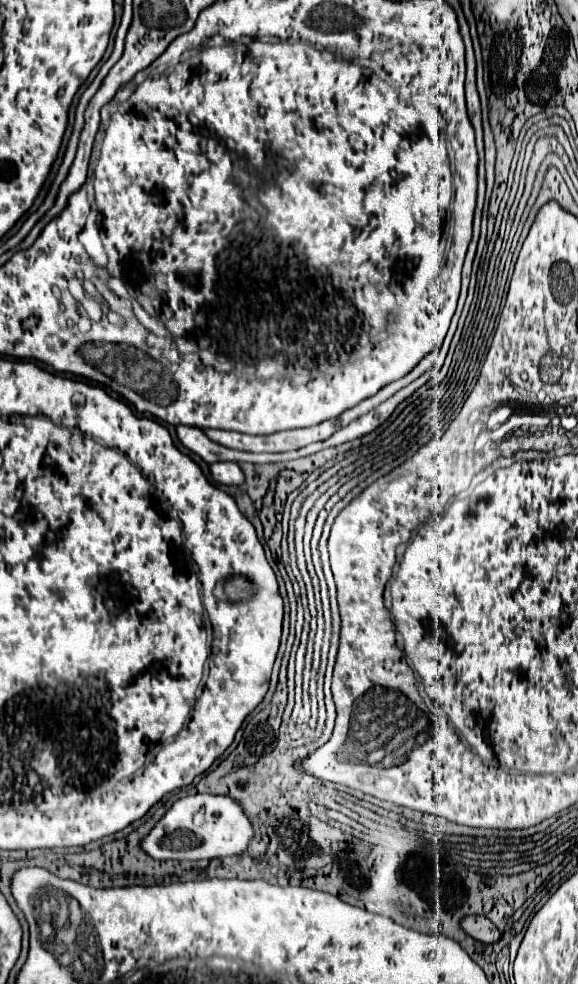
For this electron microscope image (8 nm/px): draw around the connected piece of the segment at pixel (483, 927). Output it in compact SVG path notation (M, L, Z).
M465 917L461 921L461 927L477 941L489 943L489 937L501 937L499 929L487 919L487 917Z

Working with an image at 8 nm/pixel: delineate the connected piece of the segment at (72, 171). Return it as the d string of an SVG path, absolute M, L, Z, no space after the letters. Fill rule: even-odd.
M79 139L79 145L77 145L77 153L75 153L75 159L69 167L69 173L65 177L65 181L61 183L59 187L59 195L53 203L53 213L61 213L61 209L67 205L67 197L71 193L75 193L83 183L85 183L85 177L87 177L87 163L89 163L89 155L91 155L91 145L93 141L87 141L87 139Z

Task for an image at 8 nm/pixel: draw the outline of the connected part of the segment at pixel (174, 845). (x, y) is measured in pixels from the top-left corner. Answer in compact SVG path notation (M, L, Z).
M195 793L175 801L163 819L153 827L153 831L143 839L141 847L153 859L221 859L231 855L245 855L253 835L253 825L245 809L241 809L239 801L233 801L225 795Z

